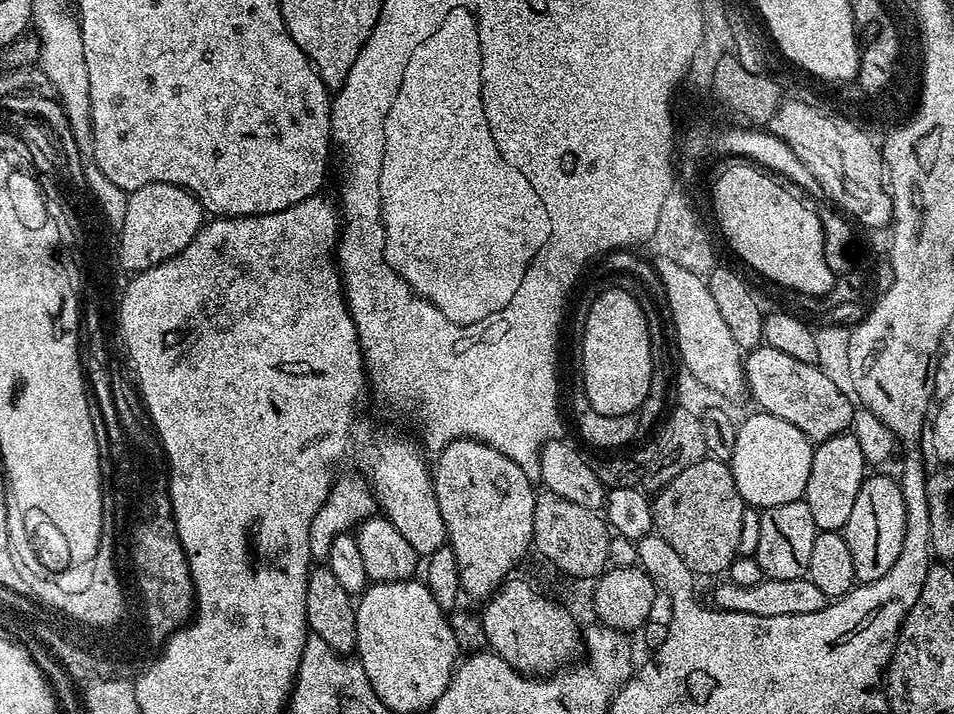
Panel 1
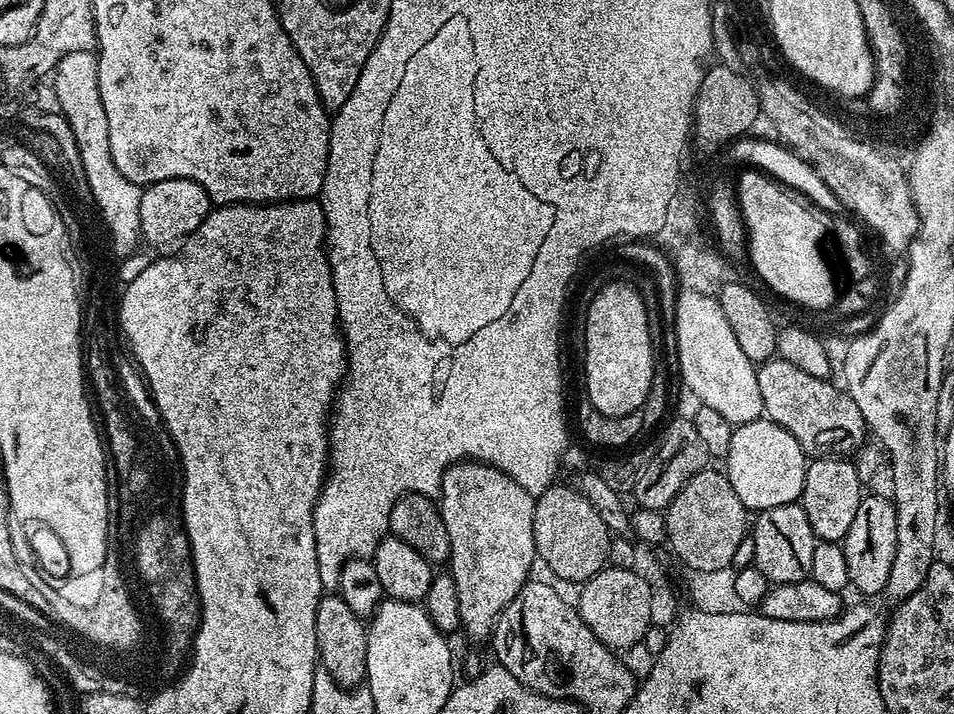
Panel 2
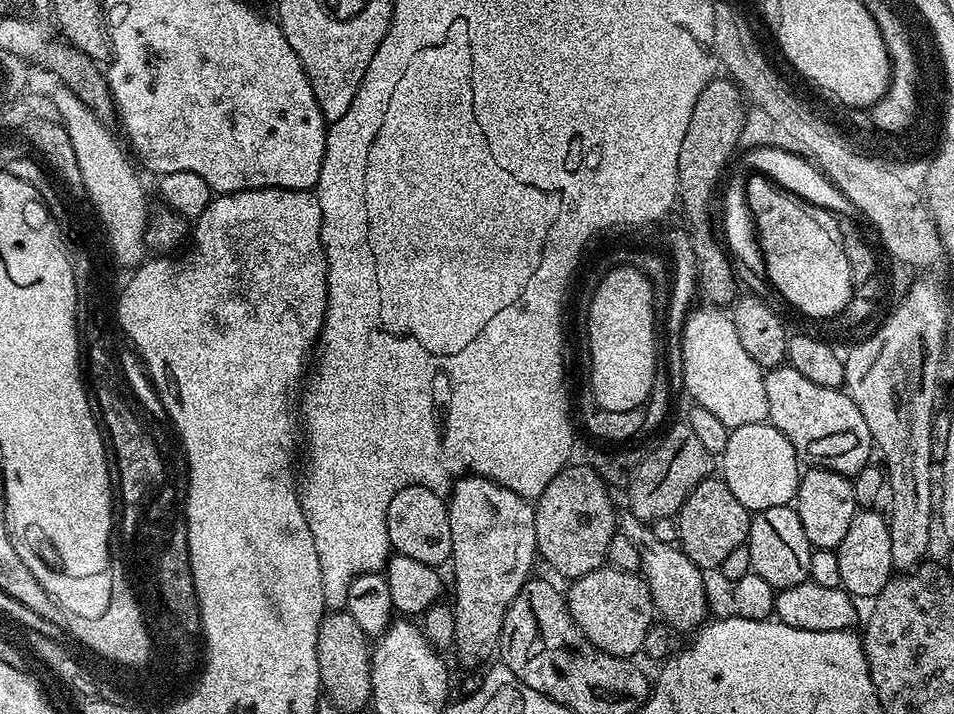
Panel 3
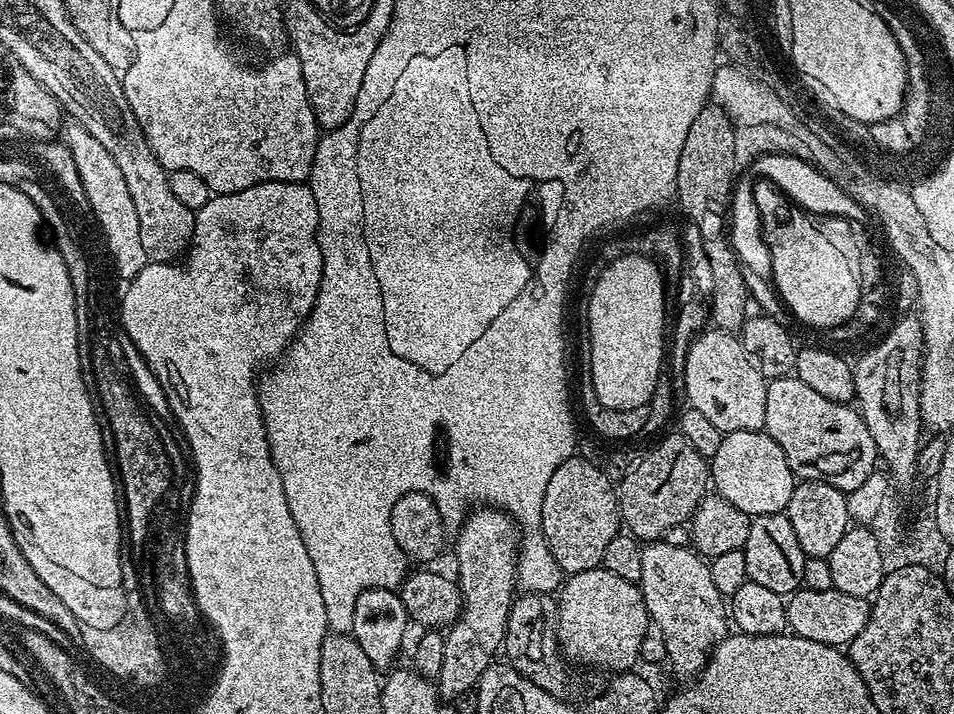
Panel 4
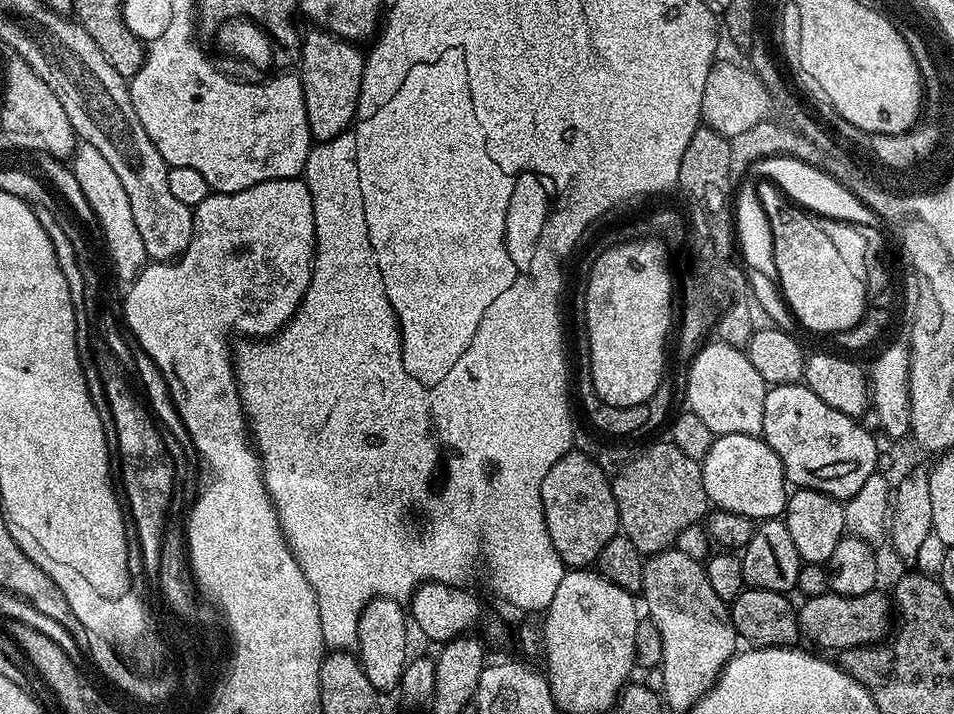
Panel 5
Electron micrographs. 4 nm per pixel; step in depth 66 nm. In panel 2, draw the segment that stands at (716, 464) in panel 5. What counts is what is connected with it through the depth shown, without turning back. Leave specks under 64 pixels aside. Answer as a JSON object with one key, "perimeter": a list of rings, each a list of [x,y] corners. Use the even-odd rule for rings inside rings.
{"perimeter":[[[761,418],[735,425],[726,463],[730,486],[734,486],[734,494],[742,498],[745,508],[763,510],[799,501],[808,469],[806,453],[794,438],[794,434],[790,434],[772,420]]]}

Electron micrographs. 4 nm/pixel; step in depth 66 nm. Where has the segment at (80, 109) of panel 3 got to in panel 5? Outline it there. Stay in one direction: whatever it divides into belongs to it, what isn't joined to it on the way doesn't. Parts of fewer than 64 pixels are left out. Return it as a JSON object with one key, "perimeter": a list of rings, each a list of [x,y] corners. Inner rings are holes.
{"perimeter":[[[83,142],[77,143],[70,167],[74,178],[78,178],[78,186],[82,186],[82,194],[86,194],[86,202],[90,202],[94,210],[99,231],[104,231],[102,242],[111,247],[111,267],[116,268],[124,282],[135,280],[140,269],[145,267],[148,255],[142,246],[142,238],[138,238],[138,226],[134,226],[134,214],[130,214],[130,202],[126,198],[126,190],[122,190],[118,174],[114,174],[110,162],[102,158],[100,151]]]}

